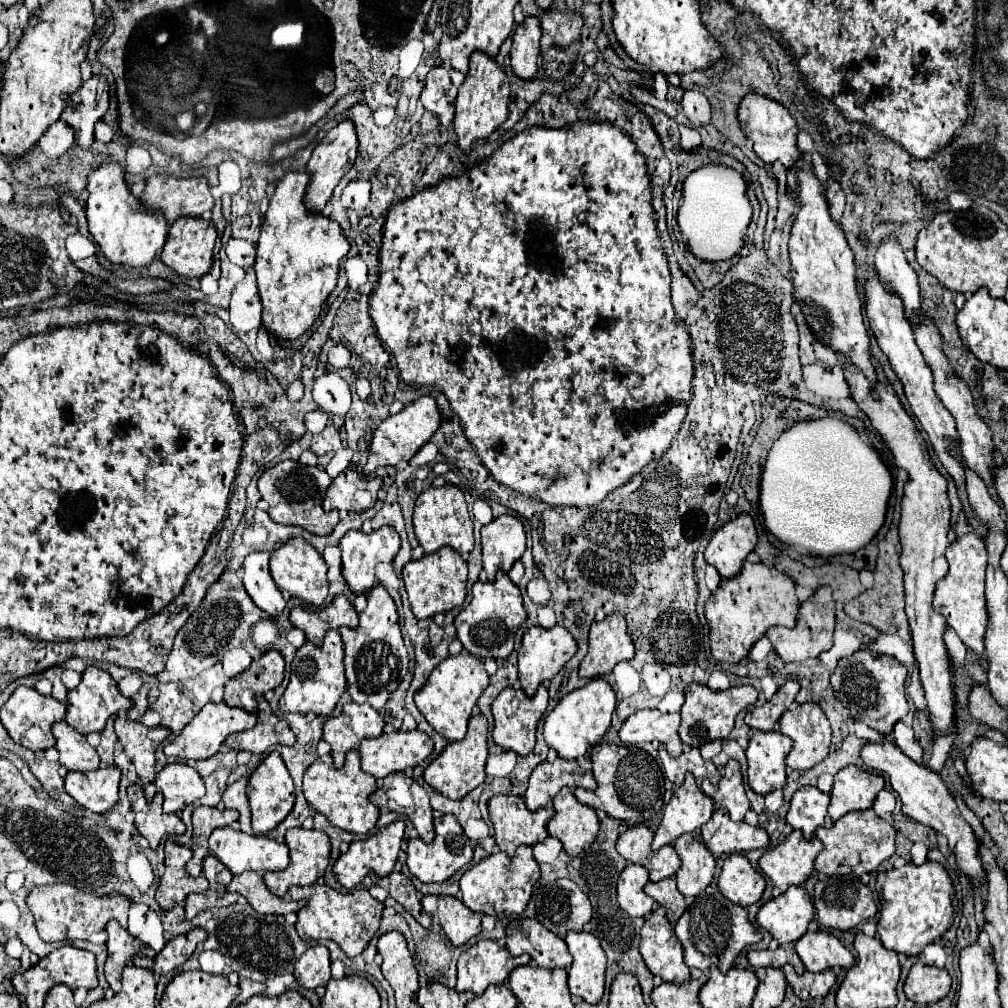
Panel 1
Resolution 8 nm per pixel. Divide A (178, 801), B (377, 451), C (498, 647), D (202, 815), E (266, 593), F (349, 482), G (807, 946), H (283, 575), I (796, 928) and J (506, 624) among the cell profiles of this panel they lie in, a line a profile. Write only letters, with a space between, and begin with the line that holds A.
A
B
C J
D
E
F
G
H
I

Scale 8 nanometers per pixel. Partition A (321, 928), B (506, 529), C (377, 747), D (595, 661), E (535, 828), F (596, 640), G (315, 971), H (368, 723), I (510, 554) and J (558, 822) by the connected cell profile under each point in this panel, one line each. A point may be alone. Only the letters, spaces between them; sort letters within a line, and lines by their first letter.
A
B I
C
D F
E
G
H
J

